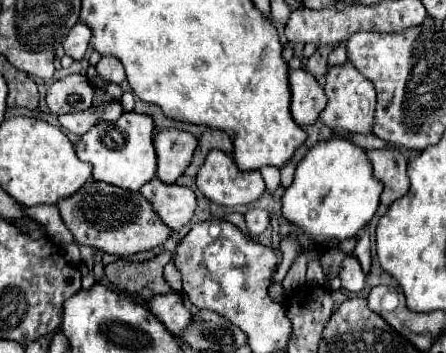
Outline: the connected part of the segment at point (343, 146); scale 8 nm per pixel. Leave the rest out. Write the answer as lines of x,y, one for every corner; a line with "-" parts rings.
333,137
311,147
297,165
295,179
283,193
281,211
297,231
305,233
315,243
345,241
357,237
357,233
373,219
381,191
383,185
373,177
365,151
345,137

